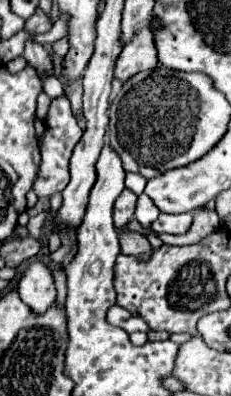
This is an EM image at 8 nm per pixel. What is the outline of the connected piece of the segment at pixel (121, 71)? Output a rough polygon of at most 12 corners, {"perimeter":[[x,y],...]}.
{"perimeter":[[140,28],[122,48],[114,76],[126,82],[142,70],[154,70],[158,54],[154,28]]}

